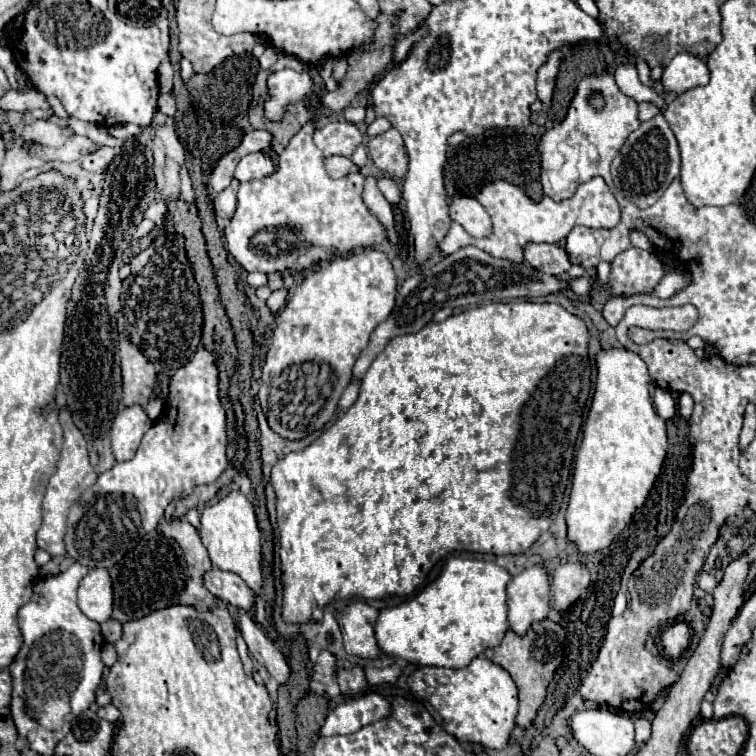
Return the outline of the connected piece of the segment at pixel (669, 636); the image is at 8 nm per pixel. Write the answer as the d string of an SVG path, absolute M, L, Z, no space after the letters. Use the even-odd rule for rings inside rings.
M674 623L666 631L662 631L662 647L666 657L676 659L690 643L690 629L686 623Z

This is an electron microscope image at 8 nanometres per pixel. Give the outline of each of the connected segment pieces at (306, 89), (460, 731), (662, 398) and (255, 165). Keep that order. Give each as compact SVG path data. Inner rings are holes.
M282 69L268 75L268 97L264 101L264 117L280 121L290 103L302 101L312 93L312 79L306 71Z
M476 657L464 669L418 667L408 677L412 695L432 713L434 721L458 741L480 743L490 749L504 749L516 727L518 691L512 677L486 657Z
M656 387L656 391L654 391L654 405L656 405L656 411L658 411L658 415L662 419L674 417L674 399L672 399L672 395L666 389Z
M250 153L246 157L240 159L240 163L236 165L234 177L244 183L244 181L252 181L252 179L264 179L268 175L272 175L274 171L274 163L266 153Z

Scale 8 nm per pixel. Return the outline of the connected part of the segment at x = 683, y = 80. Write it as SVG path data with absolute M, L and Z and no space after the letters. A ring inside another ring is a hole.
M678 53L662 73L662 85L666 93L684 93L692 87L706 85L710 71L706 63L690 53Z

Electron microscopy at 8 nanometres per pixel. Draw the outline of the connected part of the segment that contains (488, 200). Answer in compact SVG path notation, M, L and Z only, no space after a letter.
M506 181L490 183L476 195L476 199L482 203L482 207L492 217L492 225L494 225L492 235L486 237L486 239L474 239L472 235L468 235L464 231L464 227L460 223L454 221L450 225L448 235L440 243L440 251L442 251L442 255L450 255L450 253L458 251L460 247L474 245L474 247L480 247L482 251L490 253L492 257L504 257L512 263L522 261L524 259L522 247L528 241L530 243L558 243L558 241L564 241L574 225L584 223L582 215L588 215L588 211L582 213L584 205L586 205L586 199L594 199L596 195L598 193L592 187L578 187L574 197L570 197L568 201L556 203L552 199L540 199L538 203L534 203L526 197L526 193L520 187L516 187L512 183L506 183Z

